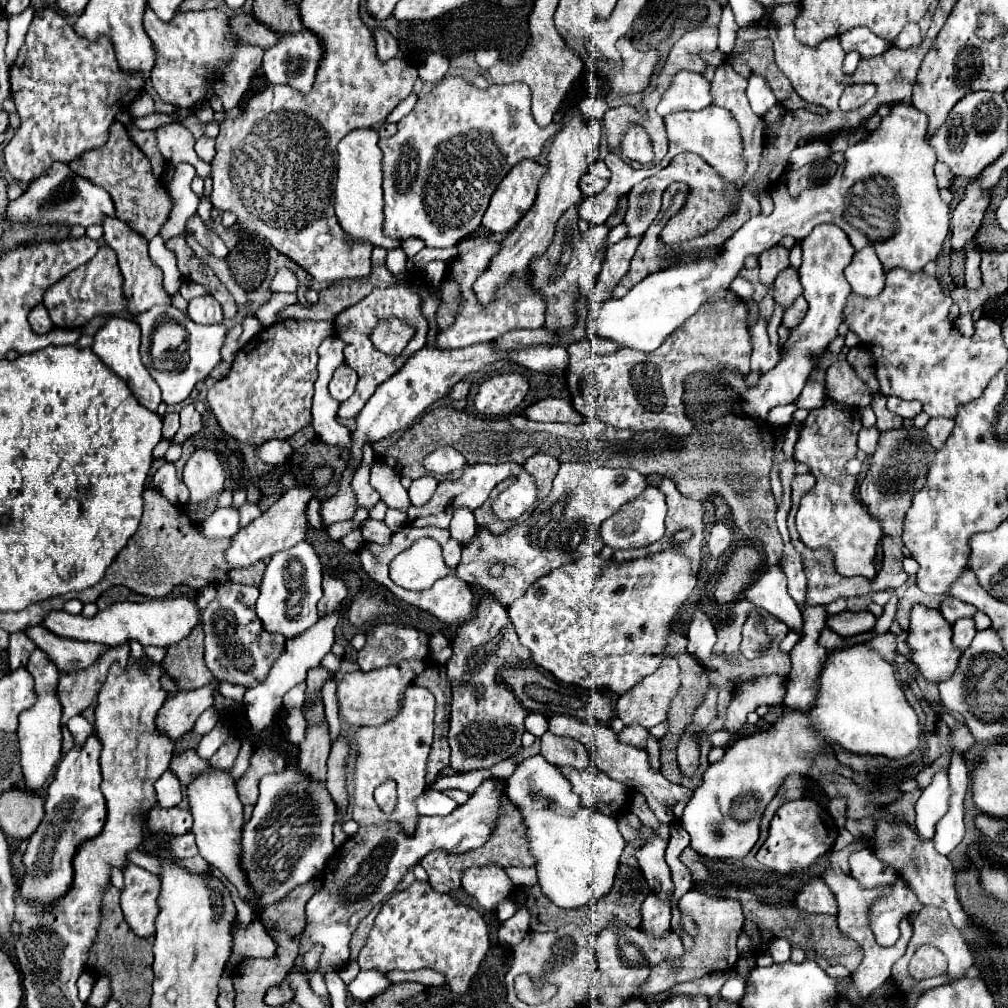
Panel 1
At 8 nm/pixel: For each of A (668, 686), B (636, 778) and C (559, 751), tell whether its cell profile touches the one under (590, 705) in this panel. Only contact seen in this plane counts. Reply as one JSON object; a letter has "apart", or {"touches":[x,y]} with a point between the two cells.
{"A":{"touches":[613,708]},"B":{"touches":[574,717]},"C":"apart"}

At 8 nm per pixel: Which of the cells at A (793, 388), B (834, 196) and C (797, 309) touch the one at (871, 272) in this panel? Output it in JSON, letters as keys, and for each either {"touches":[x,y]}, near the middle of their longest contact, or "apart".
{"A":{"touches":[844,273]},"B":{"touches":[876,256]},"C":"apart"}

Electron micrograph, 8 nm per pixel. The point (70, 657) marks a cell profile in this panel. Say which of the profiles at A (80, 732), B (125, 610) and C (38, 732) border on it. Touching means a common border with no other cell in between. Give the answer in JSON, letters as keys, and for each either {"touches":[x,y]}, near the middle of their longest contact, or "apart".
{"A":"apart","B":{"touches":[73,638]},"C":{"touches":[49,658]}}

